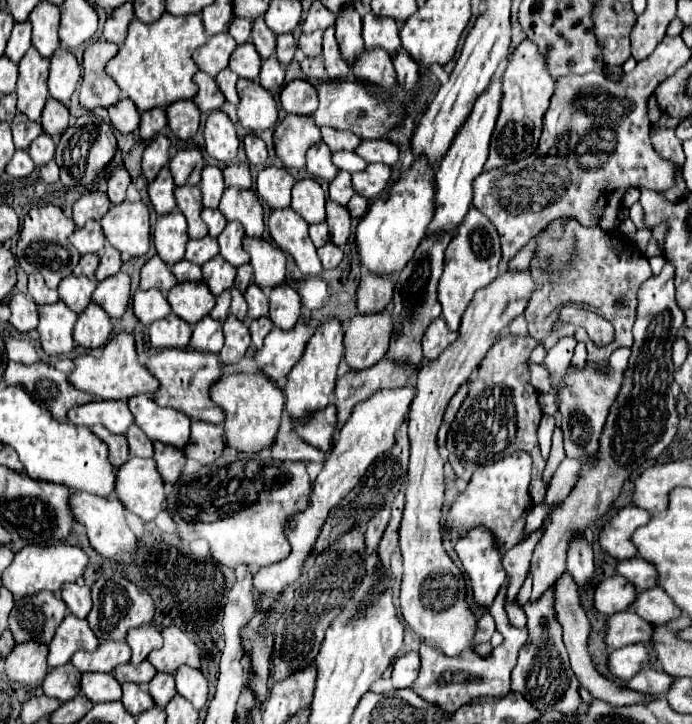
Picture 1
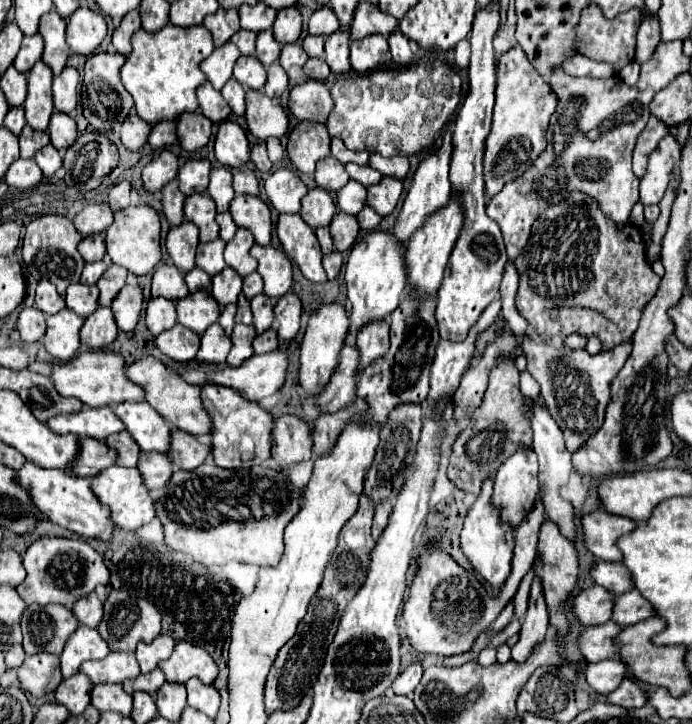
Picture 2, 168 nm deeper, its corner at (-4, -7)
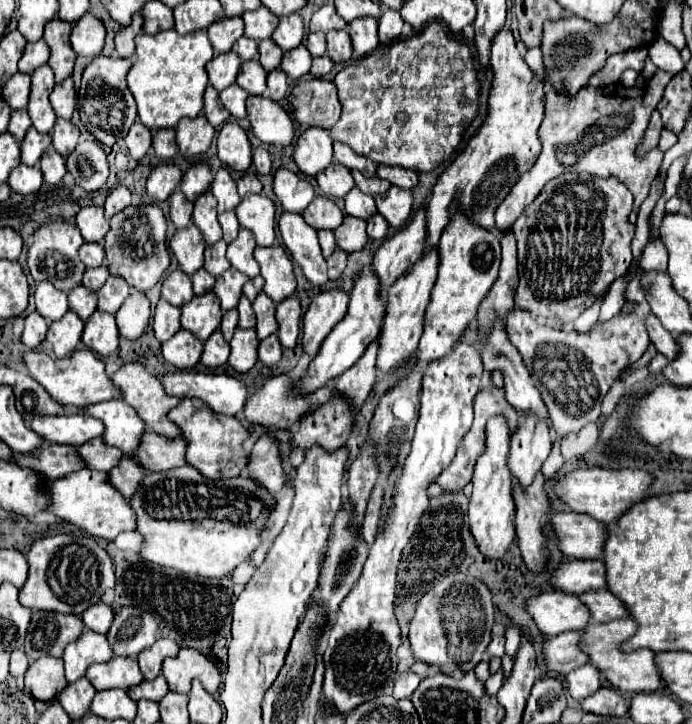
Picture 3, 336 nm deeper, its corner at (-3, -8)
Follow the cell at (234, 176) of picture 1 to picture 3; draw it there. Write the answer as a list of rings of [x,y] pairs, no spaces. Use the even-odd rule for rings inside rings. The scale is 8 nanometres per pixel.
[[[250,170],[250,172],[244,172],[242,174],[242,178],[238,180],[238,194],[240,194],[240,198],[244,196],[244,194],[260,194],[262,192],[262,184],[260,184],[260,180],[256,178],[256,174]]]

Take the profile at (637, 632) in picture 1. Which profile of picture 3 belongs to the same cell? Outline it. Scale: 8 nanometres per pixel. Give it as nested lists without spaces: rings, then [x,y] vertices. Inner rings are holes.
[[[578,630],[576,632],[562,632],[544,642],[544,658],[546,668],[558,674],[568,674],[574,668],[588,664],[586,656],[578,652]]]

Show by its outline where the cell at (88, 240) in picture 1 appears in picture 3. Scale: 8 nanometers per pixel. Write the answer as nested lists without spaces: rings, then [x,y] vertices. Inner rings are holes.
[[[84,242],[80,248],[80,260],[88,266],[88,268],[96,268],[100,264],[104,264],[104,248],[100,242]]]

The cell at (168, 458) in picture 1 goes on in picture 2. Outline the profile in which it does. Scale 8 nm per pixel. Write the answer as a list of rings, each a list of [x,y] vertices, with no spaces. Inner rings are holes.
[[[141,453],[137,469],[141,471],[143,485],[151,491],[161,489],[173,473],[171,459],[167,459],[167,455],[163,453]]]

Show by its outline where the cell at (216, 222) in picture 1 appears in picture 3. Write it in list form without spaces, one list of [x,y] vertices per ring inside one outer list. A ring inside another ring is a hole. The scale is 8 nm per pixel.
[[[234,210],[218,214],[218,220],[220,220],[220,224],[222,224],[222,230],[224,230],[224,240],[226,240],[226,244],[230,244],[230,242],[236,238],[236,234],[238,234],[238,228],[240,228],[240,224],[238,224],[238,220],[236,220],[236,214],[234,214]]]

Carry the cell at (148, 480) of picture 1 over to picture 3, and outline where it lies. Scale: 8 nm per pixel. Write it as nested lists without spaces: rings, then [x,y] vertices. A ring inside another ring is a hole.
[[[78,470],[70,476],[64,476],[56,482],[46,484],[46,492],[50,492],[50,512],[70,524],[76,524],[78,528],[106,538],[114,540],[124,530],[134,530],[136,516],[130,508],[130,500],[126,500],[112,484],[110,476],[106,472],[90,472],[90,470]]]

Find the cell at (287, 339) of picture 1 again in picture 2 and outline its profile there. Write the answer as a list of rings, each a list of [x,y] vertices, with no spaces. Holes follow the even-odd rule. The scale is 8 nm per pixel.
[[[273,351],[271,355],[253,355],[251,359],[247,359],[247,363],[243,363],[241,367],[227,367],[227,369],[223,369],[223,371],[213,371],[213,373],[209,373],[209,383],[213,383],[213,385],[223,385],[223,387],[231,387],[233,391],[237,391],[239,395],[243,395],[245,399],[255,401],[255,403],[259,403],[262,408],[270,411],[279,403],[282,397],[279,389],[281,389],[281,385],[283,385],[283,381],[285,381],[287,355],[281,353],[281,351]]]

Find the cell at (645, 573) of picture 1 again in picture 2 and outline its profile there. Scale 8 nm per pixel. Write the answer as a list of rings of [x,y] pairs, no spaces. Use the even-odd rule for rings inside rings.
[[[595,561],[591,565],[591,579],[595,585],[601,585],[609,593],[625,593],[631,591],[631,577],[627,577],[627,569],[621,563]]]

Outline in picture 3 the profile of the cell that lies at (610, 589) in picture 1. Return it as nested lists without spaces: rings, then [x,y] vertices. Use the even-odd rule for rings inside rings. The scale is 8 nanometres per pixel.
[[[556,590],[530,598],[528,612],[536,626],[548,636],[558,636],[566,630],[582,630],[590,622],[590,610],[578,600],[578,596]]]

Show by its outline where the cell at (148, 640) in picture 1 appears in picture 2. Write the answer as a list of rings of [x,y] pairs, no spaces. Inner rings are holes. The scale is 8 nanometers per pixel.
[[[159,635],[151,643],[139,643],[137,661],[141,665],[141,673],[153,671],[159,661],[167,659],[173,653],[173,647],[175,647],[175,641],[169,635]]]

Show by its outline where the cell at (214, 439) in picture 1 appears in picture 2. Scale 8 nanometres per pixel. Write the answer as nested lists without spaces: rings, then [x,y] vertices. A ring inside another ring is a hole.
[[[171,429],[171,441],[169,441],[169,459],[175,465],[175,469],[185,469],[191,471],[195,467],[199,467],[201,463],[205,463],[209,445],[199,443],[199,439],[195,439],[193,435],[187,435],[185,431],[179,429]]]

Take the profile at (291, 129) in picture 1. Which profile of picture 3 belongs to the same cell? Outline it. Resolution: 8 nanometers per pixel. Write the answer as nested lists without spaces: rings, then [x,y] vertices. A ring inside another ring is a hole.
[[[308,128],[300,134],[294,154],[296,166],[308,174],[316,176],[332,162],[332,138],[330,132],[324,128]]]

